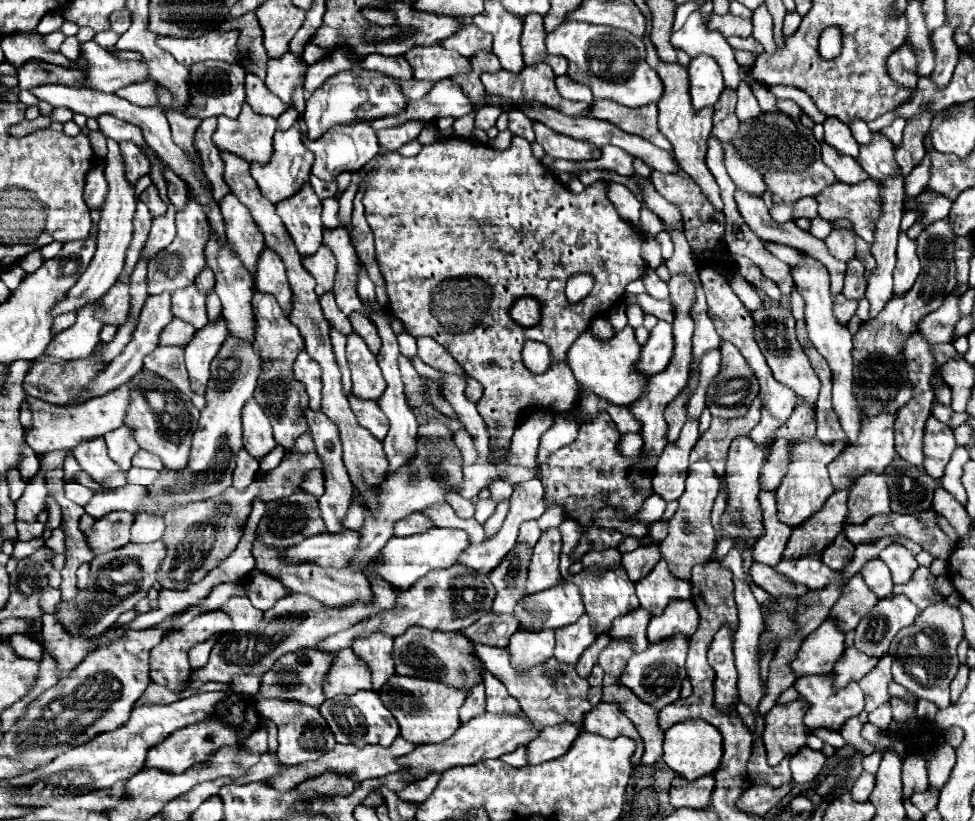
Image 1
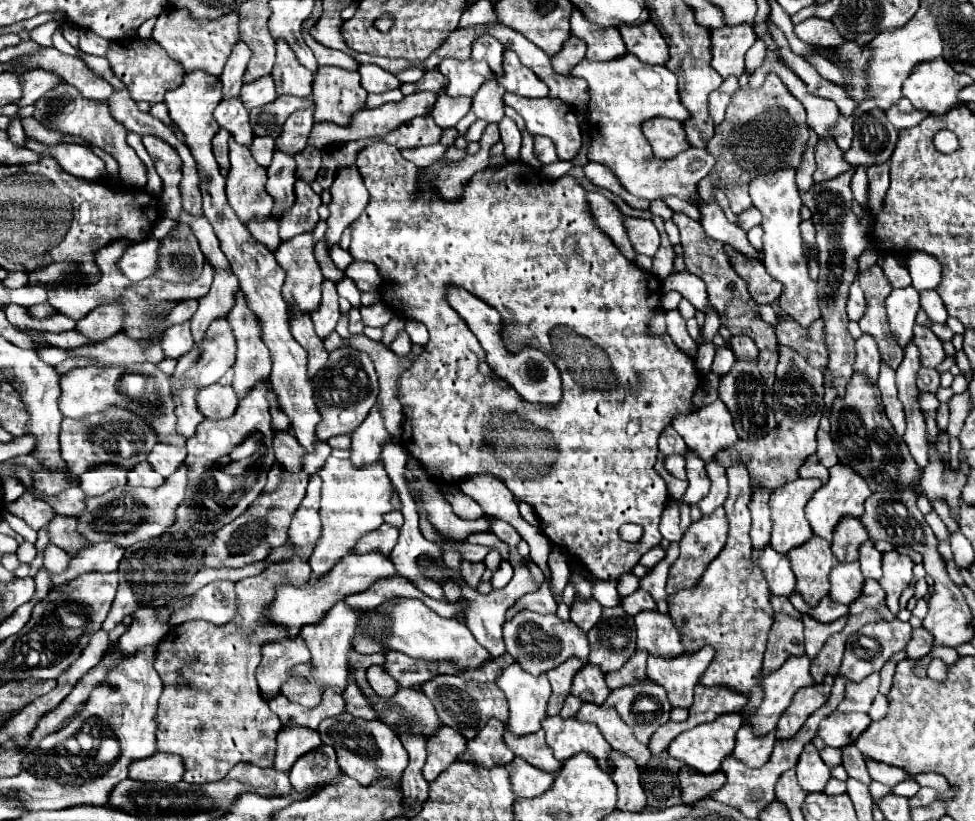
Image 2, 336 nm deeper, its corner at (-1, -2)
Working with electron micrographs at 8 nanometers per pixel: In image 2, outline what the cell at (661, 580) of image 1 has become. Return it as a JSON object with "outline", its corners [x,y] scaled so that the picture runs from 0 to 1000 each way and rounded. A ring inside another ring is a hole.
{"outline":[[[662,744],[651,749],[653,790],[676,800],[694,800],[701,795],[698,773],[686,756],[686,749],[674,744]]]}

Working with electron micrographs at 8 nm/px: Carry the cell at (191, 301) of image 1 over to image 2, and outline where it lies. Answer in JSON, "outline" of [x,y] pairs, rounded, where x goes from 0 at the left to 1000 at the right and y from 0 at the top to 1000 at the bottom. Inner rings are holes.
{"outline":[[[190,391],[186,396],[177,396],[175,401],[171,401],[169,415],[165,413],[165,425],[169,428],[169,435],[175,435],[175,437],[184,437],[190,430],[194,430],[198,425],[198,410],[196,410],[196,401],[194,401],[194,391]]]}

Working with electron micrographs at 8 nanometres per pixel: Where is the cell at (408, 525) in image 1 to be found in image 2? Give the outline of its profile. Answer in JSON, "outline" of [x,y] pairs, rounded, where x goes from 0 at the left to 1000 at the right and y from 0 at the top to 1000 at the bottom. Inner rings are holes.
{"outline":[[[393,637],[389,644],[385,644],[383,649],[372,652],[364,666],[362,674],[381,674],[381,671],[389,671],[393,676],[399,676],[401,669],[407,664],[407,654],[409,647],[397,637]]]}

